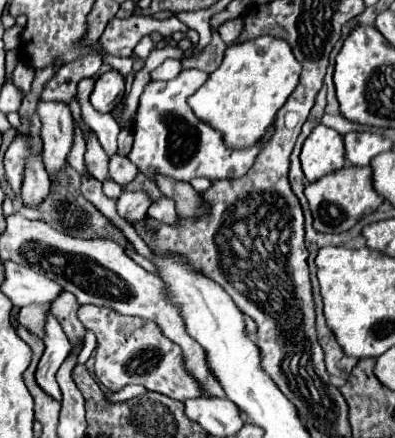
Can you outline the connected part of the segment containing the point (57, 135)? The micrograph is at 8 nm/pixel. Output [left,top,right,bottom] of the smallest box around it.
[37,101,73,177]

